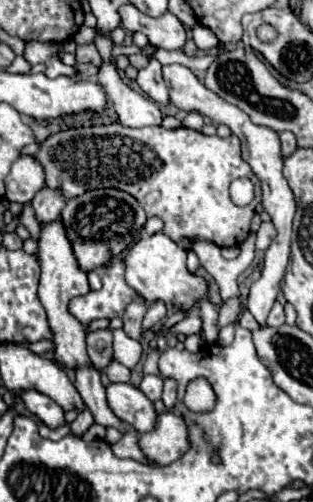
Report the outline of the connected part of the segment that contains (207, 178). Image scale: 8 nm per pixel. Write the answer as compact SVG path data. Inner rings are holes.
M111 123L111 125L93 125L93 127L59 131L57 135L51 135L45 143L41 143L39 153L35 157L45 167L47 187L63 189L63 195L67 199L83 195L85 191L91 191L91 189L101 189L101 187L115 187L115 189L127 191L143 205L147 217L163 219L165 223L163 233L175 239L177 243L181 239L189 239L189 241L205 239L219 247L237 247L247 239L255 207L257 203L261 203L259 179L251 173L251 167L243 161L241 143L235 135L221 139L219 135L207 137L201 131L193 131L187 127L179 127L171 131L163 127L129 129L119 123ZM239 177L247 177L255 185L255 199L245 207L237 207L229 197L229 185L233 179L239 179Z

